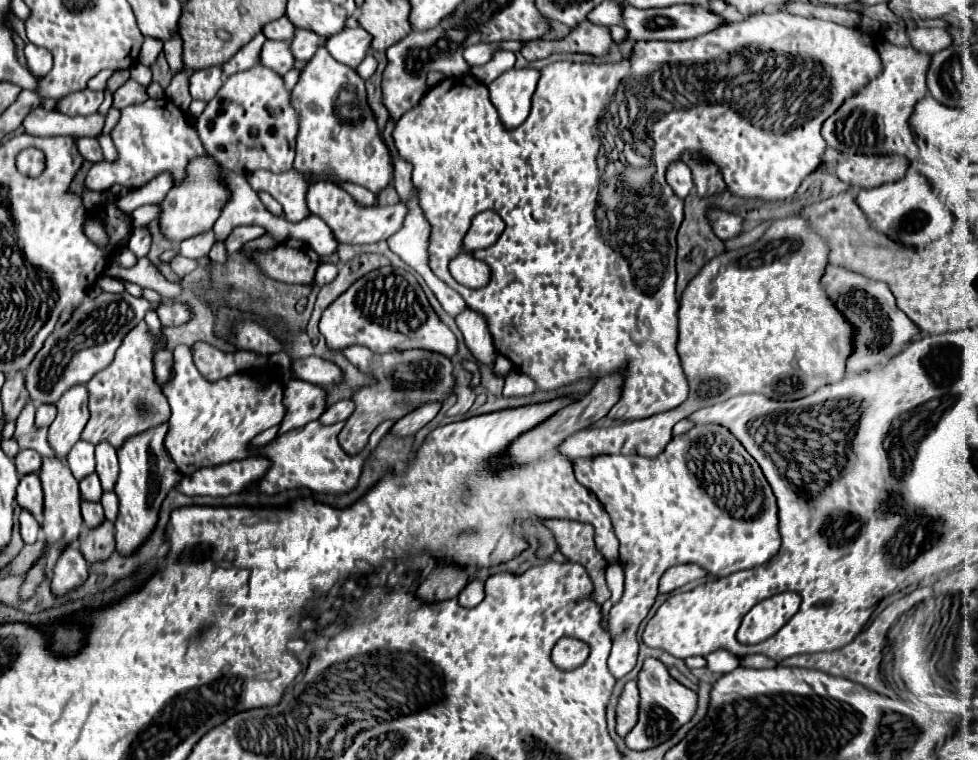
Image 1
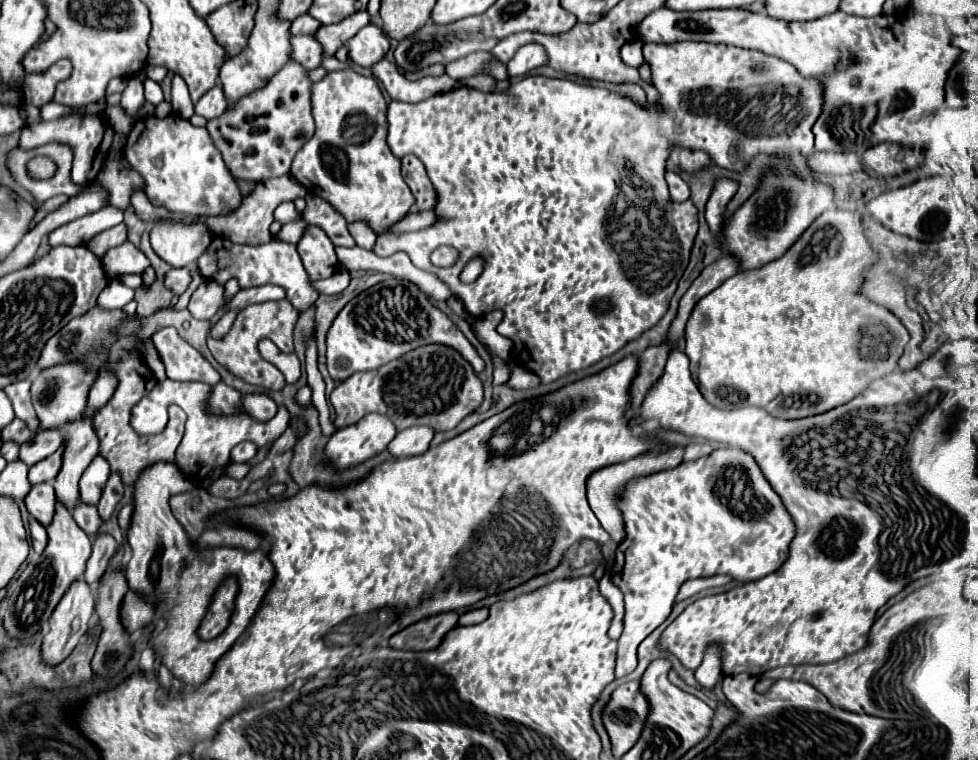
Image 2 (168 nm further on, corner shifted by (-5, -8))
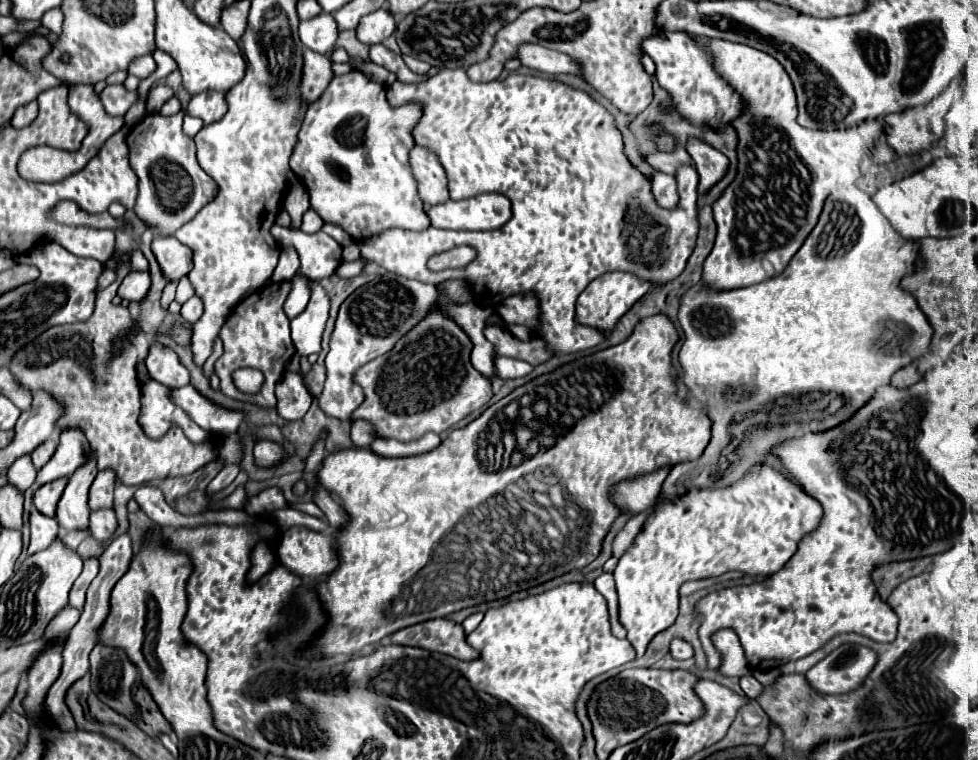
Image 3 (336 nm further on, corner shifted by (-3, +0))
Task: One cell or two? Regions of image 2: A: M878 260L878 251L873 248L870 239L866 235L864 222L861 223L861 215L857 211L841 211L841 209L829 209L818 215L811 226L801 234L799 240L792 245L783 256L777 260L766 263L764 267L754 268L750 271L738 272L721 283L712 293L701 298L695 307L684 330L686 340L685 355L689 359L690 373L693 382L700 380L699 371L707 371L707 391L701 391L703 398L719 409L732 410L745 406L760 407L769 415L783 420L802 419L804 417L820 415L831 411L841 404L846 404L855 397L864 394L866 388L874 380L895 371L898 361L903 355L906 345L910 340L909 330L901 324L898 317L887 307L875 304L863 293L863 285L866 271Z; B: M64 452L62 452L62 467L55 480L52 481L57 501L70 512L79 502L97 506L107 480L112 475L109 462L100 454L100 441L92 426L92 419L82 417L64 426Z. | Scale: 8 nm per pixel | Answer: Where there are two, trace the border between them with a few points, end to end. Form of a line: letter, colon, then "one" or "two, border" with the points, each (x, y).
A: one
B: two, border (100, 454), (81, 473), (78, 482), (80, 501)

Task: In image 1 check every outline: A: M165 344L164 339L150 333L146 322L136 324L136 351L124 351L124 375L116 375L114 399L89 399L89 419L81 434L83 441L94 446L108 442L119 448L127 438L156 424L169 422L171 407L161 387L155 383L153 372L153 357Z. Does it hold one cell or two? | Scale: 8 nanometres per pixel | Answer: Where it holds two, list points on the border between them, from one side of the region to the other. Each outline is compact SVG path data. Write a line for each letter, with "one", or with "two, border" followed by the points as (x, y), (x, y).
A: one

